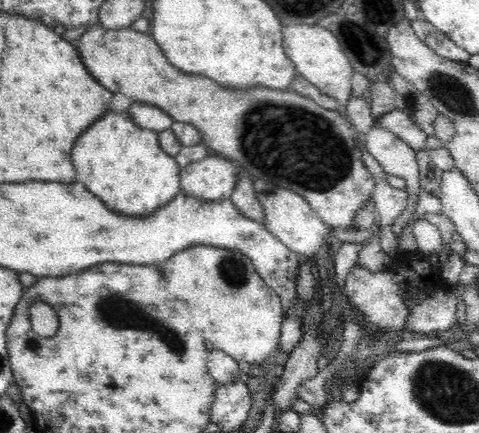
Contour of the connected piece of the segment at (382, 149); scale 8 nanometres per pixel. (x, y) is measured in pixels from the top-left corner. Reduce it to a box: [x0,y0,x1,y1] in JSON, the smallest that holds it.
[364,126,422,240]

